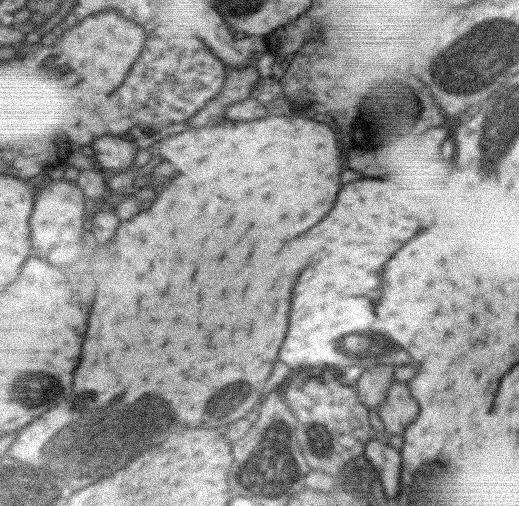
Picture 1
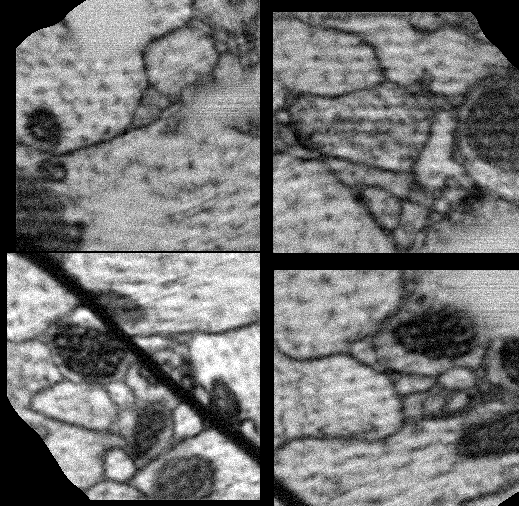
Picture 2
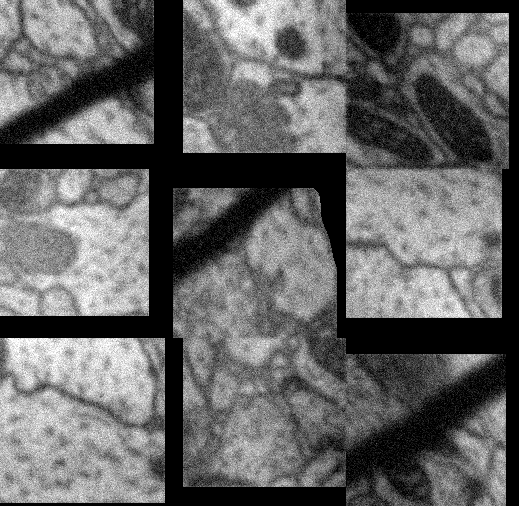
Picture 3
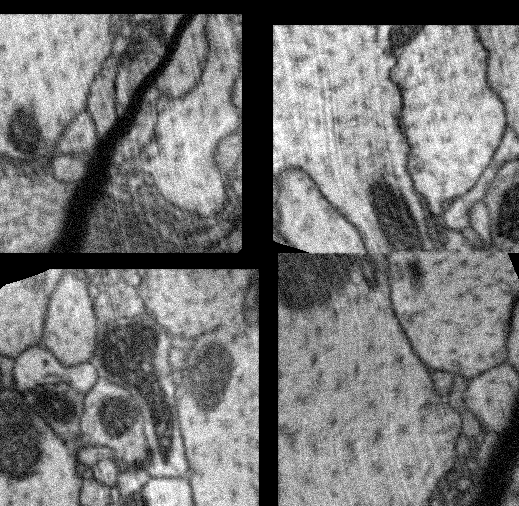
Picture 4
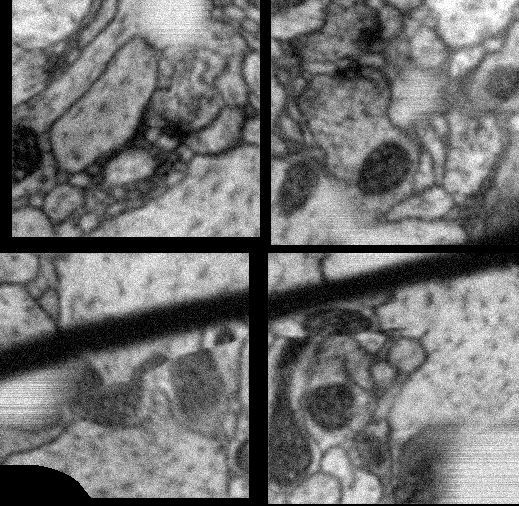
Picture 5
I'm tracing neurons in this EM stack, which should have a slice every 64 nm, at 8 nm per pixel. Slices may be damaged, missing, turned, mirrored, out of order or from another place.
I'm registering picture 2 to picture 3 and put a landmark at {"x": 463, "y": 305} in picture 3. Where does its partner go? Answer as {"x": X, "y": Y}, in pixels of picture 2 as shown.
{"x": 376, "y": 375}

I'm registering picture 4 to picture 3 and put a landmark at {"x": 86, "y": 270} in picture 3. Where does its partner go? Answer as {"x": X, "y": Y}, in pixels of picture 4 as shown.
{"x": 16, "y": 501}

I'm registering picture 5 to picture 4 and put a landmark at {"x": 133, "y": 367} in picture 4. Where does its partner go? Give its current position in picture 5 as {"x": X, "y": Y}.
{"x": 288, "y": 438}

